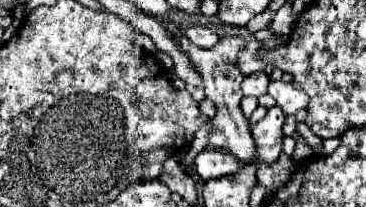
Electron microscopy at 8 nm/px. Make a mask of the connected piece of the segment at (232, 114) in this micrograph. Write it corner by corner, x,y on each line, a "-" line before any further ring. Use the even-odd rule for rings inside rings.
165,23
167,31
173,33
173,35
179,35
181,39
181,47
183,51
191,57
195,69
201,73
201,79
203,79
203,85
205,85
205,95
207,99
211,99
217,107
217,115
213,119
213,131
209,135
209,145
217,147
217,149
227,149
229,153
233,153
241,163
253,163
255,161
255,141
253,141
253,135
249,131
249,123
247,119
243,117
243,111
239,107
241,99
243,99
243,93
241,93
241,81
245,79
243,73
239,71
237,67
237,55
239,51
243,51
243,45
245,45
245,37
241,35
223,35
220,37
219,43
213,47
213,49
199,49
195,45
191,45
183,35
181,35
181,29
173,23

